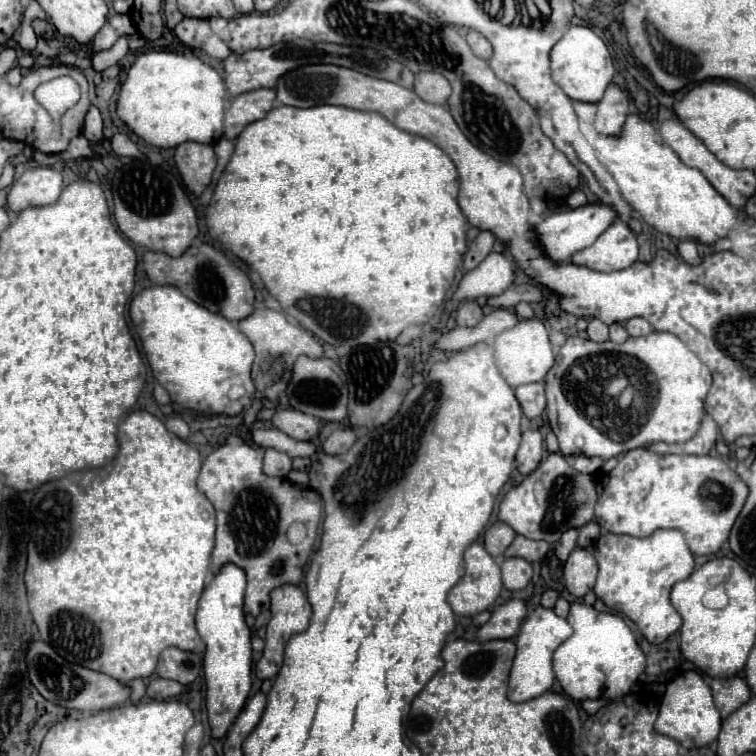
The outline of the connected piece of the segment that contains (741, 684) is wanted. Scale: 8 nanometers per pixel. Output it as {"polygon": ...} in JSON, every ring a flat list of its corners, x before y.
{"polygon":[[740,676,714,678,710,682,710,688,712,688,714,704,720,710,722,718,726,718,730,712,740,708,742,704,746,704,746,700,750,700,750,696,752,696,748,684]]}

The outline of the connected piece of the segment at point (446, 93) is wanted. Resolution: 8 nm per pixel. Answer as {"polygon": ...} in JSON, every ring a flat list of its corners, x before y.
{"polygon":[[420,72,420,74,416,74,414,92,430,104,446,104,446,100,450,98,452,88,450,88,450,82,442,74,438,74,438,72]]}

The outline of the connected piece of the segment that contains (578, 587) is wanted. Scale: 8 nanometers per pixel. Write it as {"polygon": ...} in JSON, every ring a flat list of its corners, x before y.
{"polygon":[[574,548,562,571,564,586,574,598,582,598,594,588,598,566,596,559,586,548]]}

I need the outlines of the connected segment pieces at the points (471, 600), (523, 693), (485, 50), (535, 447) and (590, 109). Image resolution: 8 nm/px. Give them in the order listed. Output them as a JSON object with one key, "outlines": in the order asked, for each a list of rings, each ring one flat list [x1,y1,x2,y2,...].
{"outlines":[[[478,542,466,548,464,562,466,574,448,592,448,604,452,606,454,614,476,616,488,610,502,590,500,566]],[[538,606,534,608,526,620,520,626,520,632,516,636,516,658,513,660,512,672,509,674,507,695,512,702,526,702,532,698,538,698,546,690,550,690,554,682,552,672,552,654,554,650,572,636,572,626,566,618,560,618,554,614,554,610]],[[470,30,468,36,466,36,466,40,468,40,468,44,470,44,470,48,472,48,472,52,476,56,480,56,484,60,488,60,492,56,492,46,490,46,490,42,480,32]],[[526,430,522,434,520,448,516,452,516,468,520,474,530,474,538,464,542,462,544,456,544,440,538,430]],[[574,102,574,110,578,114,580,120,586,120,586,122,592,122,594,120,594,114,596,114,596,104,590,104,590,102]]]}

